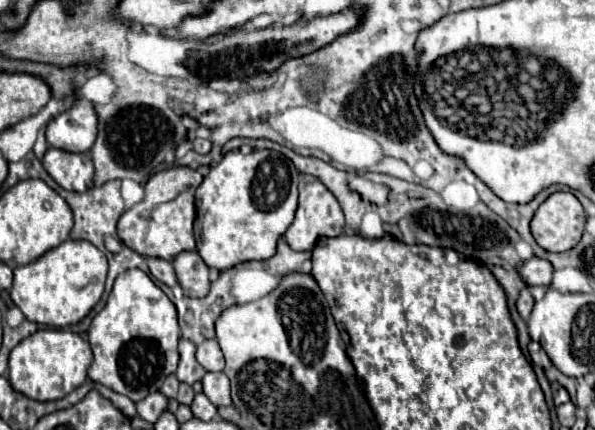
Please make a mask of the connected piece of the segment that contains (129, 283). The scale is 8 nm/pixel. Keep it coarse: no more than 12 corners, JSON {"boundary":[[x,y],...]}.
{"boundary":[[143,271],[93,317],[89,379],[135,403],[177,369],[175,305]]}

